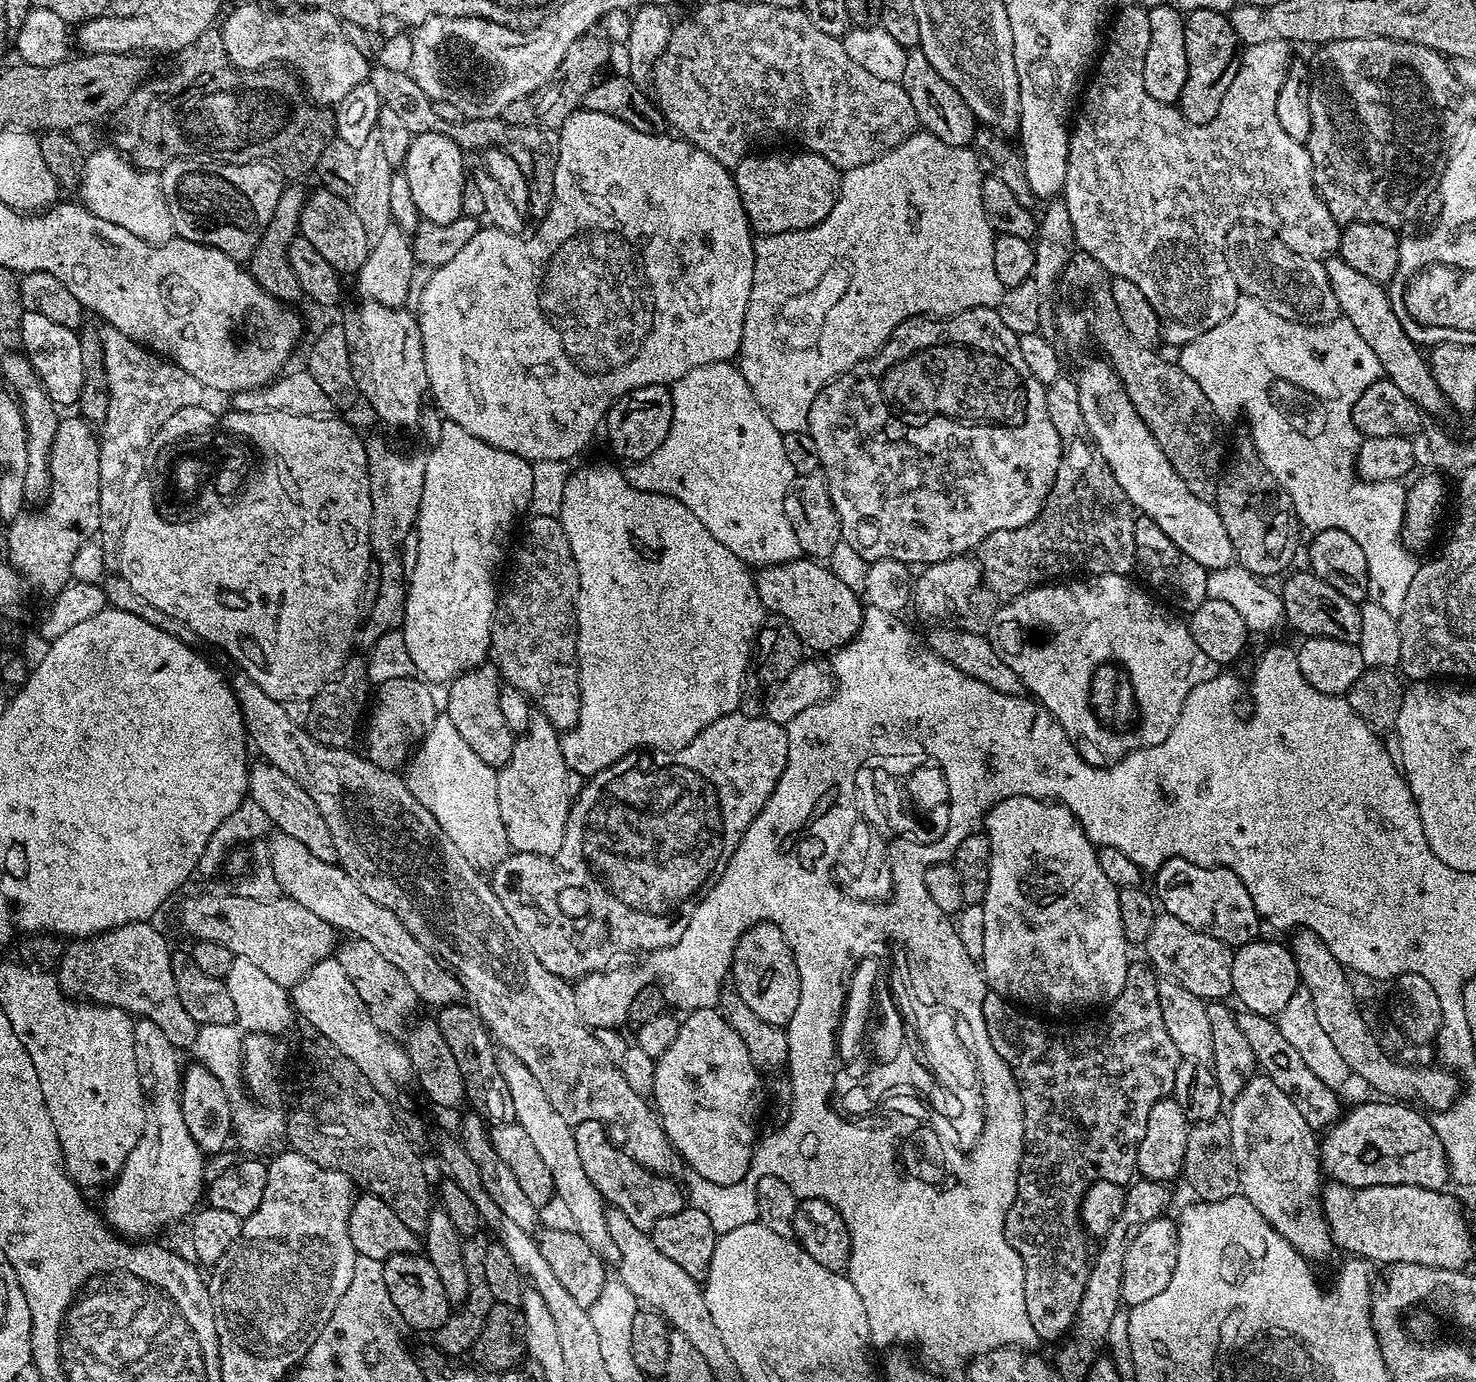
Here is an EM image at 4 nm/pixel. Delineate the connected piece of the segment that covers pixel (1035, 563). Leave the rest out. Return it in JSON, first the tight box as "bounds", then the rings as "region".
{"bounds":[976,374,1138,602],"region":[[[1062,374],[1048,384],[1046,406],[1050,410],[1050,422],[1058,430],[1058,438],[1064,443],[1064,454],[1060,457],[1060,465],[1054,478],[1054,486],[1034,522],[1022,526],[1018,530],[996,531],[987,535],[976,549],[976,558],[981,565],[981,575],[985,586],[1001,601],[1007,602],[1038,588],[1042,584],[1055,581],[1057,578],[1068,578],[1073,574],[1118,574],[1128,576],[1136,566],[1136,551],[1134,550],[1134,526],[1138,513],[1132,507],[1130,498],[1126,498],[1126,490],[1118,486],[1118,478],[1110,470],[1106,458],[1102,458],[1096,445],[1088,435],[1088,427],[1084,415],[1079,410],[1077,381]]]}

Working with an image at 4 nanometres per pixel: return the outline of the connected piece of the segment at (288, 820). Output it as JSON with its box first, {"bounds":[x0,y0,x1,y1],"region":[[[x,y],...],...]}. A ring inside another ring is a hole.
{"bounds":[248,762,337,863],"region":[[[267,762],[253,763],[248,769],[248,796],[251,801],[257,803],[265,812],[269,825],[275,831],[282,832],[302,842],[314,858],[320,858],[322,862],[337,863],[336,851],[334,850],[334,838],[330,838],[330,830],[323,820],[322,814],[318,814],[318,806],[314,806],[314,798],[290,778],[290,774],[282,774],[278,766]]]}

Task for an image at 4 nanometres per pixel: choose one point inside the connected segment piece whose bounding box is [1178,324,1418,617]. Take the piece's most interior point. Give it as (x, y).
(1298, 401)

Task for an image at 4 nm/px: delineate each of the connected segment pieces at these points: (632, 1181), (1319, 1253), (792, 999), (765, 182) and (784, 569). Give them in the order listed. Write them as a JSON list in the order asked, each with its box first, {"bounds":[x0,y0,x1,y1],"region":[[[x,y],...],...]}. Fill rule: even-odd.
[{"bounds":[573,1120,686,1233],"region":[[[587,1120],[573,1127],[574,1143],[578,1146],[578,1159],[586,1170],[586,1178],[590,1178],[590,1182],[594,1182],[594,1186],[598,1186],[604,1201],[611,1207],[622,1210],[622,1214],[626,1214],[626,1218],[630,1218],[630,1222],[634,1222],[634,1226],[638,1226],[638,1230],[651,1233],[654,1222],[668,1217],[669,1214],[678,1214],[678,1210],[686,1207],[685,1189],[679,1183],[676,1185],[671,1180],[673,1178],[671,1175],[651,1172],[649,1168],[643,1168],[634,1157],[629,1156],[623,1147],[615,1148],[608,1141],[607,1131],[609,1132],[609,1129],[603,1120]]]},{"bounds":[1226,1074,1334,1262],"region":[[[1263,1074],[1253,1075],[1230,1101],[1229,1108],[1232,1109],[1226,1112],[1226,1119],[1230,1126],[1232,1160],[1240,1176],[1240,1192],[1306,1259],[1310,1262],[1326,1259],[1334,1251],[1334,1243],[1324,1216],[1317,1133],[1298,1114],[1294,1102]]]},{"bounds":[730,924,800,1028],"region":[[[755,924],[741,934],[732,951],[730,984],[740,995],[742,1002],[746,1002],[746,1006],[750,1006],[750,1010],[754,1010],[758,1018],[762,1018],[762,1022],[772,1024],[776,1028],[784,1028],[790,1018],[796,1016],[800,1001],[798,966],[778,926]]]},{"bounds":[734,150,841,236],"region":[[[772,150],[769,156],[744,156],[734,165],[734,182],[738,186],[738,204],[743,208],[753,233],[769,236],[814,228],[828,217],[840,192],[841,169],[816,152]]]},{"bounds":[754,558,865,654],"region":[[[797,558],[785,564],[761,567],[754,579],[765,609],[773,617],[787,620],[794,626],[805,649],[831,654],[849,644],[858,634],[865,605],[857,589],[855,592],[842,577],[824,567],[828,566],[811,558]]]}]

